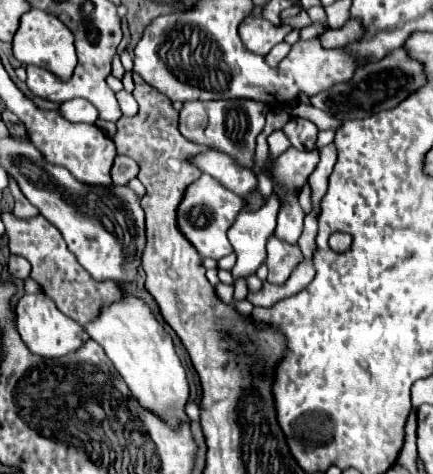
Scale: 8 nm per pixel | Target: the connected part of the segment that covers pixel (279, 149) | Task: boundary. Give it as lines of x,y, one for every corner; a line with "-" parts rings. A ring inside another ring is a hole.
273,131
269,137
267,137
267,143
269,143
269,157
279,157
291,143
289,139
283,135
283,131

